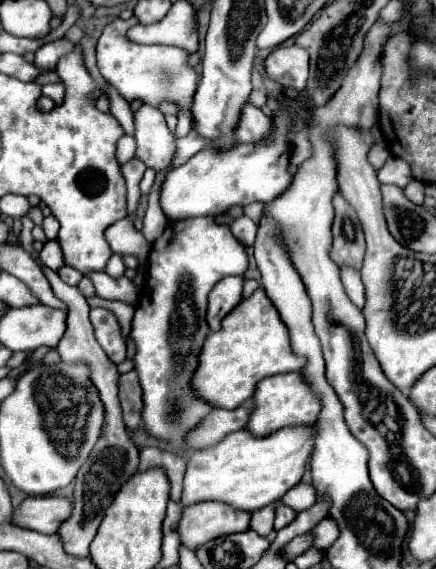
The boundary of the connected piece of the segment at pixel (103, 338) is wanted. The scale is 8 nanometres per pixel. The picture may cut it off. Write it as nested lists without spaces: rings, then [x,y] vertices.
[[[92,307],[90,321],[94,325],[96,341],[100,341],[106,355],[118,365],[126,359],[126,341],[120,329],[118,317],[106,307]]]

